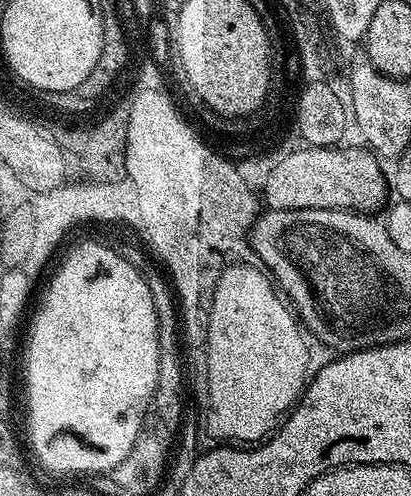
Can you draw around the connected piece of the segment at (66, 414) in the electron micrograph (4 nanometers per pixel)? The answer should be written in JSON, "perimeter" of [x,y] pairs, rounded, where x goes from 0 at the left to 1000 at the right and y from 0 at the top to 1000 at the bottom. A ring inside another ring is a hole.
{"perimeter":[[[187,488],[173,506],[148,526],[146,540],[134,540],[131,569],[105,581],[107,605],[78,643],[78,663],[66,669],[66,700],[54,714],[54,758],[68,770],[68,885],[78,891],[78,909],[88,915],[90,929],[136,958],[224,958],[231,950],[270,954],[292,929],[304,929],[309,913],[328,895],[350,841],[370,821],[370,796],[384,774],[387,639],[377,631],[375,603],[353,585],[345,558],[307,524],[294,522],[282,502],[251,508],[246,498],[200,498]]]}

